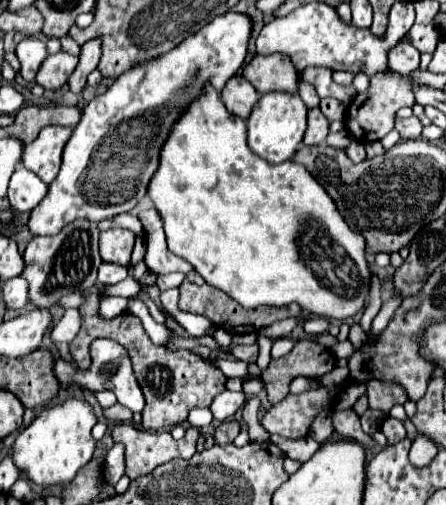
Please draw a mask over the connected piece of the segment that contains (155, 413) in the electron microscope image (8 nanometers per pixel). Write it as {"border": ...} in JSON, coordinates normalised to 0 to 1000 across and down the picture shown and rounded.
{"border":[[[213,576],[186,580],[186,592],[191,596],[177,608],[177,616],[182,616],[182,651],[177,651],[173,667],[155,679],[159,707],[164,707],[164,715],[177,731],[200,731],[200,723],[204,723],[200,683],[204,683],[209,671],[235,667],[235,671],[253,671],[267,683],[276,683],[289,699],[303,747],[307,747],[312,766],[316,766],[316,774],[325,782],[325,794],[330,794],[330,802],[321,810],[321,834],[316,834],[330,853],[383,850],[397,838],[415,838],[428,810],[469,806],[478,786],[487,778],[504,774],[509,747],[487,727],[478,727],[464,711],[437,703],[433,695],[383,695],[383,691],[348,683],[334,671],[334,663],[325,659],[316,636],[289,616],[271,620],[267,628],[258,628],[249,636],[231,636],[217,624],[222,584]]]}

